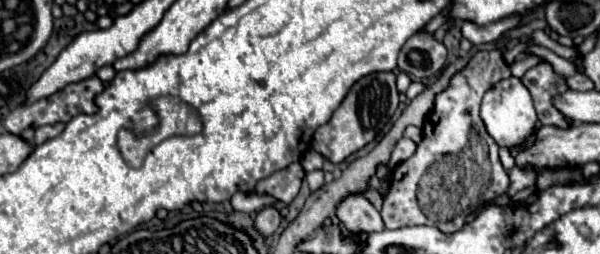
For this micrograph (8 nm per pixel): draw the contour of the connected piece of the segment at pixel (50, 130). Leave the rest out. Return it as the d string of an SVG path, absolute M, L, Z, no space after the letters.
M62 124L40 126L40 128L36 128L36 132L34 132L34 142L36 142L36 144L42 144L42 142L46 142L48 138L58 136L58 132L62 132Z

